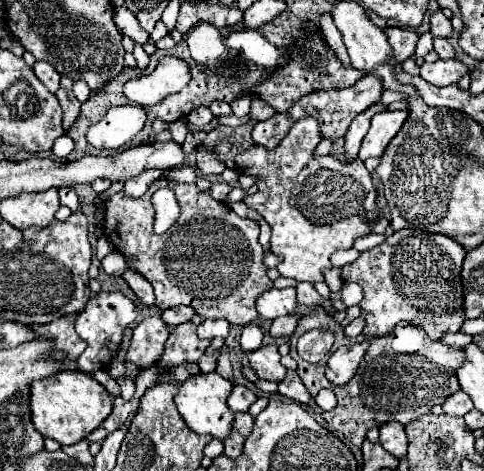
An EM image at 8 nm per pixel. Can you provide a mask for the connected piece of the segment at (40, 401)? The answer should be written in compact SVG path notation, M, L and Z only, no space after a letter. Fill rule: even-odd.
M79 369L59 371L51 377L39 379L31 385L31 419L35 429L43 437L51 437L61 445L73 445L85 439L91 431L95 431L111 413L113 397L105 391L103 385L89 373Z

